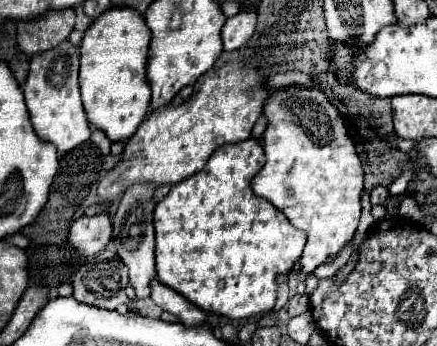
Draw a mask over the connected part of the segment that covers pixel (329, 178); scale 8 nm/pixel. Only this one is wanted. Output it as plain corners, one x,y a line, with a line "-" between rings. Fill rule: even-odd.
285,87
273,91
263,103
263,115
267,117
267,127
263,133
265,165
251,179
251,189
257,197
271,201
279,211
283,211
293,227
307,233
307,245
299,265
303,273
311,273
317,265
323,265
327,257
337,255
357,231
361,217
359,195
363,189
361,159
357,155
355,141
347,131
345,119
317,87

